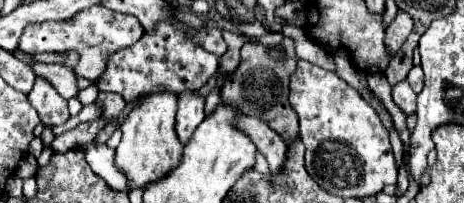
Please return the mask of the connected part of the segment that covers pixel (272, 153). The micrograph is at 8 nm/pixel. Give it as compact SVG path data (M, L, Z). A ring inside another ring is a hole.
M242 115L242 117L236 117L236 129L240 129L242 133L248 133L248 137L252 137L252 141L256 141L256 147L266 157L272 173L278 173L284 167L286 143L264 121Z

